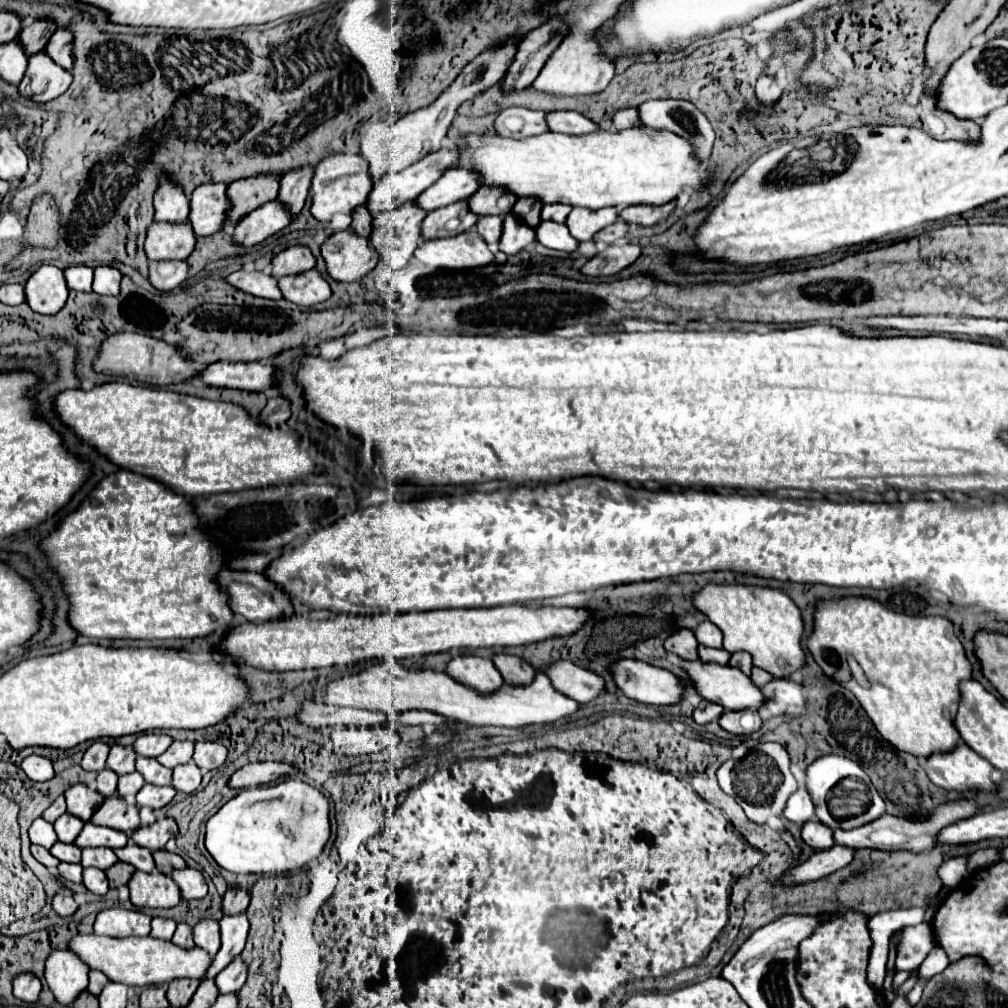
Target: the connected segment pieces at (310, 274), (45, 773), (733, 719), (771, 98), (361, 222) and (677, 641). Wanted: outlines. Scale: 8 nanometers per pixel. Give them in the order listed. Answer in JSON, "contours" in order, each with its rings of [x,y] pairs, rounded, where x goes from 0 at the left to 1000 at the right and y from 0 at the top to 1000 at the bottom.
{"contours":[[[[308,267],[298,273],[280,275],[276,277],[276,285],[284,299],[290,299],[292,303],[300,303],[300,305],[321,301],[329,293],[327,283],[317,275],[313,267]]],[[[30,749],[22,755],[22,765],[32,773],[32,775],[50,775],[54,771],[54,763],[52,757],[46,751],[38,751],[38,749]]],[[[750,703],[718,705],[714,711],[714,721],[728,729],[744,729],[756,721],[756,711]]],[[[756,74],[752,78],[752,98],[756,100],[756,104],[770,104],[774,94],[776,94],[776,88],[770,84],[768,76]]],[[[361,203],[349,211],[349,223],[347,225],[353,231],[357,231],[357,235],[363,235],[369,229],[369,213],[365,211],[365,207]]],[[[673,624],[659,636],[661,646],[671,648],[677,654],[690,654],[692,652],[692,636],[685,624]]]]}

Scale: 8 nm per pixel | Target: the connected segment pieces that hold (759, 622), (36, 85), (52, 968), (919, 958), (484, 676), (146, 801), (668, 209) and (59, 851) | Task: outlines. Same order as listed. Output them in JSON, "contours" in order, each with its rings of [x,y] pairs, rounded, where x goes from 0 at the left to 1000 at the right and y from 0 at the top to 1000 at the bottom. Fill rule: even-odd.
{"contours":[[[[700,578],[688,590],[688,602],[694,604],[718,628],[720,646],[744,648],[748,660],[766,668],[768,672],[780,672],[796,664],[798,646],[794,642],[794,630],[798,618],[794,612],[794,604],[774,584],[734,578],[732,580]]],[[[42,51],[28,59],[28,68],[18,84],[18,92],[34,102],[48,102],[65,92],[69,82],[71,74]]],[[[56,941],[46,953],[46,975],[60,997],[71,997],[75,989],[87,979],[87,957],[73,945]]],[[[919,916],[897,920],[889,938],[889,961],[905,963],[911,961],[919,947],[929,939],[925,924]]],[[[452,650],[444,658],[442,668],[450,672],[452,676],[464,682],[470,682],[474,686],[482,686],[482,688],[494,684],[500,678],[490,658],[486,654],[472,652],[472,650]]],[[[143,779],[137,789],[135,789],[135,797],[137,801],[149,801],[149,803],[161,803],[163,799],[167,799],[171,795],[171,791],[175,789],[171,779],[163,779],[163,781],[155,781],[155,779]]],[[[669,201],[665,203],[653,203],[653,205],[645,205],[645,203],[629,203],[625,207],[619,207],[615,211],[615,215],[621,221],[633,221],[633,223],[651,223],[655,217],[661,217],[667,209],[669,209]]],[[[56,836],[50,846],[60,852],[60,854],[65,854],[65,856],[79,856],[79,840],[75,838],[67,838],[67,836]]]]}

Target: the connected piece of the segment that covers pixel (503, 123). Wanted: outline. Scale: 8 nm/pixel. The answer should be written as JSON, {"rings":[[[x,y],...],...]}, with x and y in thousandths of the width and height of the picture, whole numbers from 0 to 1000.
{"rings":[[[506,106],[494,112],[490,120],[492,134],[496,136],[506,136],[506,138],[520,138],[526,134],[542,132],[542,120],[540,120],[540,110],[528,110],[528,108],[518,108],[518,106]]]}

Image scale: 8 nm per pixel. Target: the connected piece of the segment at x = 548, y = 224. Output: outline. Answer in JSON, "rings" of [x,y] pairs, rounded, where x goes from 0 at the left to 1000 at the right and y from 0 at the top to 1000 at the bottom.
{"rings":[[[538,219],[532,227],[532,237],[540,245],[562,249],[562,251],[567,251],[573,247],[573,239],[569,239],[569,235],[565,235],[565,229],[562,227],[562,223],[556,223],[550,219]]]}

